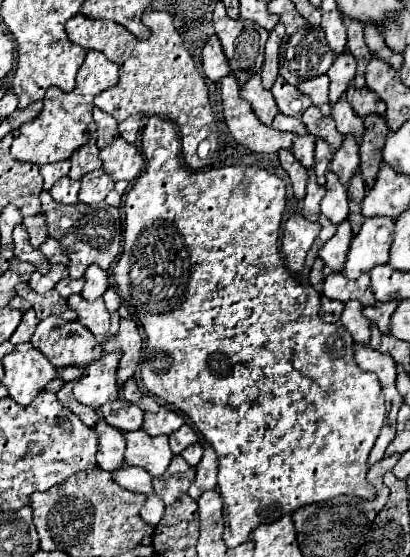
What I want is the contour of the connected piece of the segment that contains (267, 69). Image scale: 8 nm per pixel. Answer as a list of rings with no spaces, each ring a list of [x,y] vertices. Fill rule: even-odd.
[[[279,23],[275,27],[275,31],[269,35],[269,41],[265,45],[265,63],[263,63],[263,71],[261,71],[265,89],[271,89],[279,75],[279,45],[281,45],[283,35],[285,35],[285,27],[283,27],[283,23]]]

